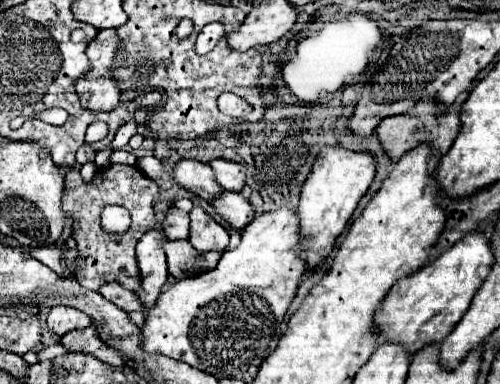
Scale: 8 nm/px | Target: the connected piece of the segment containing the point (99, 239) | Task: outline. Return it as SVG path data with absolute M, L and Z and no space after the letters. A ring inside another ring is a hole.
M112 164L110 168L98 168L94 174L94 180L84 184L80 170L70 168L64 178L64 194L62 194L62 210L64 216L72 218L72 238L78 242L78 258L82 258L82 264L78 268L80 284L88 290L98 290L102 284L118 282L126 286L128 290L140 288L140 276L138 276L138 264L134 256L136 242L146 230L152 230L156 226L152 202L158 198L158 186L154 180L150 180L144 172L140 172L136 166L124 166L124 164ZM108 204L122 204L132 218L130 228L124 234L108 234L98 224L100 212Z

